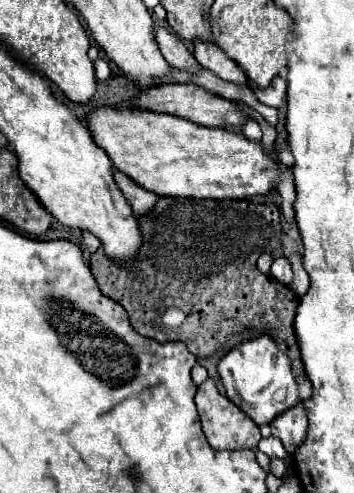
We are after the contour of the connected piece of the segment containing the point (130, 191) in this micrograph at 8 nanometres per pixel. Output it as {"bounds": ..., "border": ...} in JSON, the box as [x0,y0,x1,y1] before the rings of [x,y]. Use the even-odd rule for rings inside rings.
{"bounds":[113,170,159,216],"border":[[[113,170],[113,178],[115,178],[117,188],[123,192],[125,200],[129,202],[131,210],[133,210],[137,216],[147,214],[147,212],[155,206],[155,202],[157,202],[157,198],[159,198],[157,194],[147,192],[145,188],[141,188],[139,184],[135,184],[127,174],[123,174],[123,172],[119,172],[119,170]]]}

